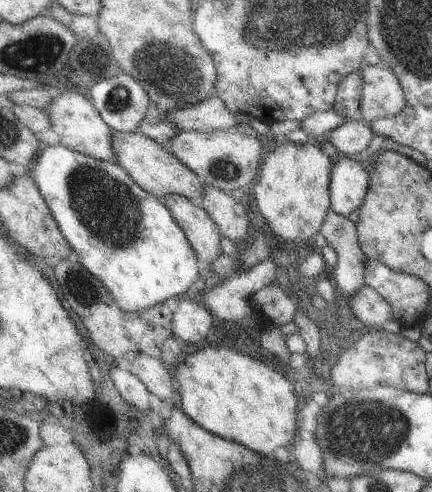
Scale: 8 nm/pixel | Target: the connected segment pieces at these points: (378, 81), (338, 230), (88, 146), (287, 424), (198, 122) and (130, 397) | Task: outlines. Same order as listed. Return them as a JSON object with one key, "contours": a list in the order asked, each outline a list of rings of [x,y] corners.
{"contours":[[[[382,64],[366,66],[360,74],[359,117],[367,123],[398,114],[406,106],[406,95],[396,74]]],[[[329,209],[319,233],[337,252],[338,261],[331,269],[330,279],[350,299],[365,284],[363,272],[369,260],[360,250],[355,223]]],[[[74,91],[55,93],[52,102],[46,106],[46,112],[50,118],[49,127],[58,134],[62,146],[95,159],[116,163],[112,146],[114,130],[102,120],[94,105],[84,95]]],[[[231,344],[200,348],[182,359],[173,377],[180,383],[180,408],[208,432],[239,442],[258,454],[270,454],[296,440],[302,401],[295,394],[292,380],[238,352]]],[[[218,97],[202,100],[200,104],[178,108],[166,112],[164,120],[172,122],[178,131],[214,132],[228,130],[239,125],[236,116],[232,114],[224,102]]],[[[125,364],[110,368],[110,376],[124,401],[132,408],[145,412],[152,410],[150,408],[152,394],[144,386],[144,383],[129,371]]]]}

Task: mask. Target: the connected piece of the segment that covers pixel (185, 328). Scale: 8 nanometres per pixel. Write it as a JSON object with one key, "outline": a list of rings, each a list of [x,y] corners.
{"outline":[[[181,300],[173,314],[171,329],[183,344],[200,344],[213,325],[212,315],[197,302]]]}

